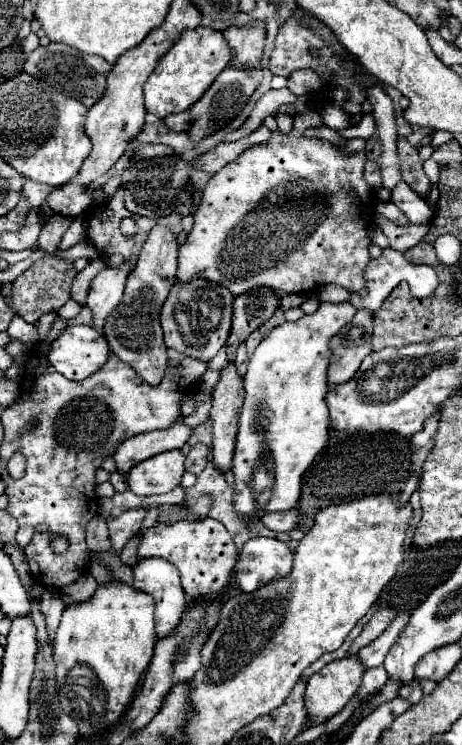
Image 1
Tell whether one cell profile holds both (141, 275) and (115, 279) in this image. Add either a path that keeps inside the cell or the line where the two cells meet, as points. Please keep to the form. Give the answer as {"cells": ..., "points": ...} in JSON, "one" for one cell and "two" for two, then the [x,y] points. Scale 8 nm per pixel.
{"cells":"two","points":[[103,332],[107,317],[111,315],[112,310],[122,301],[125,285],[131,270]]}

